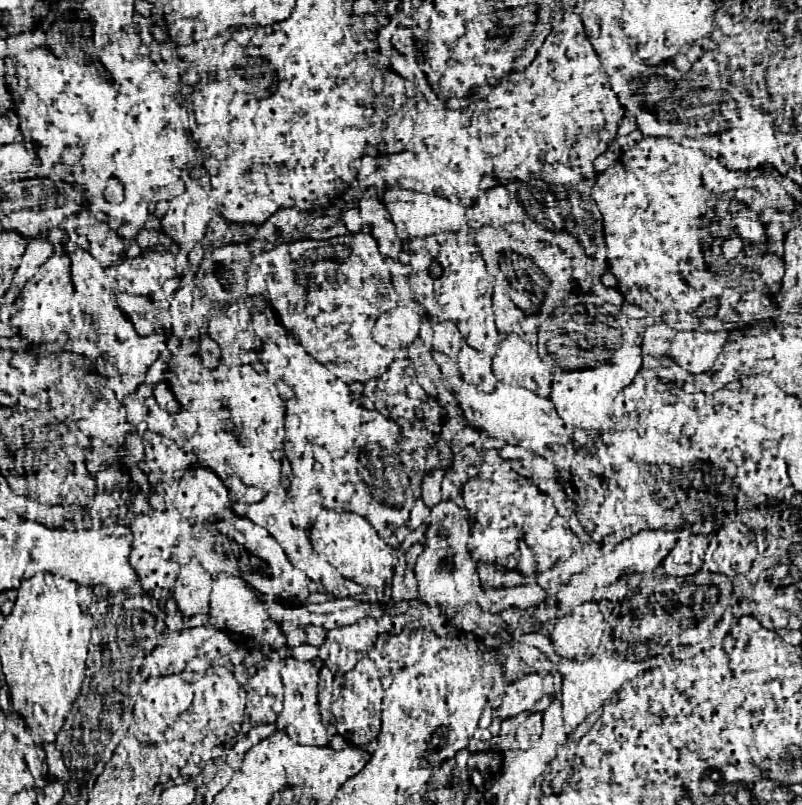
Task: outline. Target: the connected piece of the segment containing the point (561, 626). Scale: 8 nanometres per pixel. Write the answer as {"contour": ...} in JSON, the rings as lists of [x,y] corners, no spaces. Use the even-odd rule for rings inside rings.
{"contour":[[[587,602],[557,618],[551,638],[563,656],[587,660],[603,640],[603,624],[603,614],[593,602]]]}

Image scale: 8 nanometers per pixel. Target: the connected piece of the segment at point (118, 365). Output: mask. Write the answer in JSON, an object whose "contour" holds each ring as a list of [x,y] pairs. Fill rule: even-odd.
{"contour":[[[77,250],[75,254],[71,254],[71,280],[75,286],[75,294],[77,300],[81,304],[81,308],[85,310],[85,314],[93,320],[95,324],[95,342],[105,346],[107,352],[113,358],[113,370],[111,374],[105,378],[105,386],[115,392],[117,400],[123,404],[125,410],[131,410],[133,420],[139,422],[147,416],[147,402],[139,396],[135,396],[137,388],[145,382],[143,374],[145,368],[163,354],[165,350],[165,342],[159,334],[151,332],[151,334],[137,334],[133,324],[123,316],[123,312],[117,306],[115,300],[115,290],[113,290],[113,282],[111,278],[103,272],[103,266],[85,250]],[[135,410],[139,410],[139,414],[135,414]]]}

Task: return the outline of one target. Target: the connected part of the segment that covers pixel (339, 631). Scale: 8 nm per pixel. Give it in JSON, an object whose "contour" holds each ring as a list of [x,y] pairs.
{"contour":[[[365,616],[355,624],[329,630],[323,646],[319,648],[319,654],[335,674],[341,674],[351,670],[355,662],[373,648],[377,638],[377,620],[373,616]]]}

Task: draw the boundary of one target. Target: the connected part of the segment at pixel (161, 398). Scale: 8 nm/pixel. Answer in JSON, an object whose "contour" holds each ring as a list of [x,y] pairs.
{"contour":[[[159,382],[157,386],[153,386],[149,400],[157,402],[157,404],[159,404],[159,406],[163,406],[163,408],[175,408],[175,406],[177,406],[177,402],[175,402],[173,394],[165,388],[165,384],[163,384],[163,382]]]}

